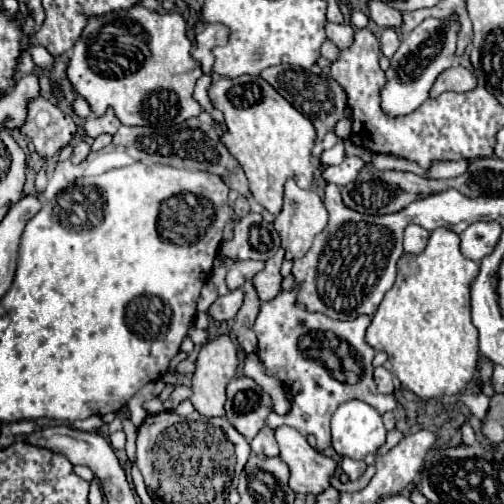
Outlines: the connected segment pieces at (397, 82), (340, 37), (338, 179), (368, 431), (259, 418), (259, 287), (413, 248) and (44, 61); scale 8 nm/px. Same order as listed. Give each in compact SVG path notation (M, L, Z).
M425 19L401 41L389 69L385 71L387 83L381 87L381 109L387 117L409 115L429 97L429 89L439 73L455 63L455 41L457 23L453 23L453 19Z
M327 23L327 39L333 41L341 51L349 49L353 45L353 35L355 35L355 29L347 23L343 23L343 25Z
M345 157L345 161L341 165L323 169L321 181L335 183L335 185L347 185L347 183L351 183L357 177L357 173L361 171L361 167L363 167L361 159L357 159L357 157Z
M357 399L343 403L331 421L333 449L341 457L355 461L365 459L367 453L375 453L385 443L385 427L381 415Z
M241 375L227 385L225 411L229 423L233 423L233 427L251 441L273 411L273 401L253 379Z
M279 249L267 263L265 263L265 269L261 273L257 273L253 277L253 287L259 295L259 299L265 303L265 301L271 301L275 299L281 291L283 291L283 277L281 277L281 263L283 263L283 257L285 257L285 251Z
M411 223L411 225L405 227L403 245L405 245L407 253L421 253L425 249L425 245L427 245L427 239L429 239L429 231L423 229L421 225Z
M33 45L31 49L29 49L29 53L31 53L31 57L33 57L33 61L35 61L35 65L39 67L39 69L53 69L53 55L45 49L45 47L41 47L41 45Z

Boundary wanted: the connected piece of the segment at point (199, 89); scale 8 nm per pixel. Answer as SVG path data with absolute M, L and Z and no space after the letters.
M203 73L203 75L196 82L193 98L200 104L203 111L206 111L215 122L220 124L218 127L219 132L227 131L227 128L223 123L223 114L211 105L208 96L208 89L211 85L211 82L211 76Z

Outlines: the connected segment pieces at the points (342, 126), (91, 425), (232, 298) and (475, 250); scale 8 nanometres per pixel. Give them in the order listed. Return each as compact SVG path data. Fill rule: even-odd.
M349 107L345 109L343 117L339 119L339 123L337 123L337 127L335 127L335 133L337 133L341 139L347 139L347 137L351 135L351 109L349 109Z
M97 415L73 423L73 427L75 427L75 429L81 429L81 431L97 431L101 425L103 425L103 421L101 421L101 417L97 417Z
M235 289L235 291L229 291L227 295L223 297L217 297L217 301L209 307L209 315L211 319L215 321L229 321L229 319L235 319L237 311L241 309L241 303L243 303L243 291L241 289Z
M497 221L473 223L461 233L461 253L471 261L481 263L481 259L495 249L501 233L503 227Z

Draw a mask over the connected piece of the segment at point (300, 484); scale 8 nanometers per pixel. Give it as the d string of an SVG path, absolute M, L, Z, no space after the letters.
M293 427L275 429L275 437L277 437L279 449L281 449L279 457L291 469L289 487L295 493L317 495L331 485L329 479L333 477L333 473L337 469L335 459L315 451L307 443L307 439Z

